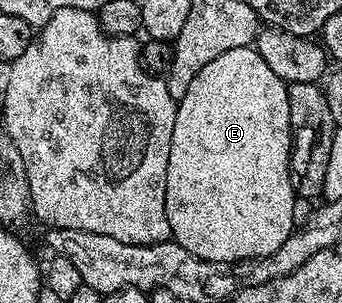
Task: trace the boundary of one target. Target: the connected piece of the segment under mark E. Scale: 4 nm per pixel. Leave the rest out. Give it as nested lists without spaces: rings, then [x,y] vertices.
[[[254,46],[241,49],[229,49],[221,57],[213,57],[201,73],[193,77],[193,85],[185,89],[185,97],[177,100],[175,120],[173,121],[173,141],[169,145],[169,165],[167,166],[167,184],[165,185],[165,213],[169,217],[171,239],[180,243],[189,253],[214,263],[239,263],[243,259],[269,257],[296,230],[295,203],[297,196],[291,184],[291,122],[289,121],[288,84],[283,82],[255,50]]]

